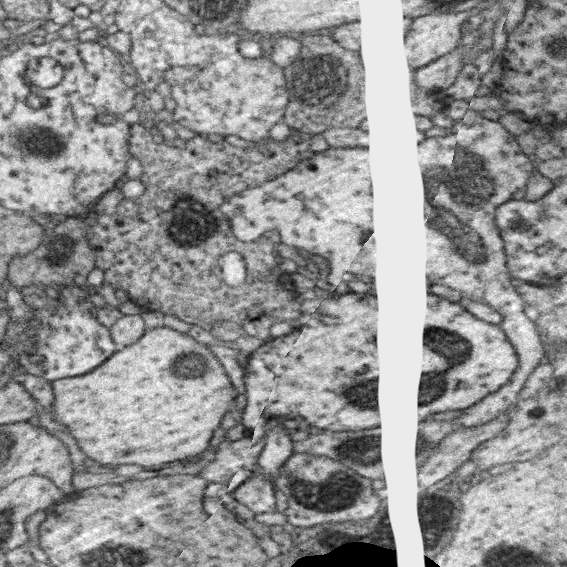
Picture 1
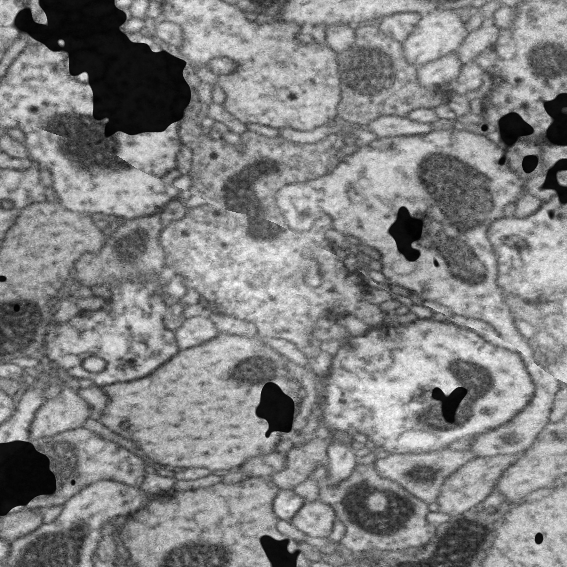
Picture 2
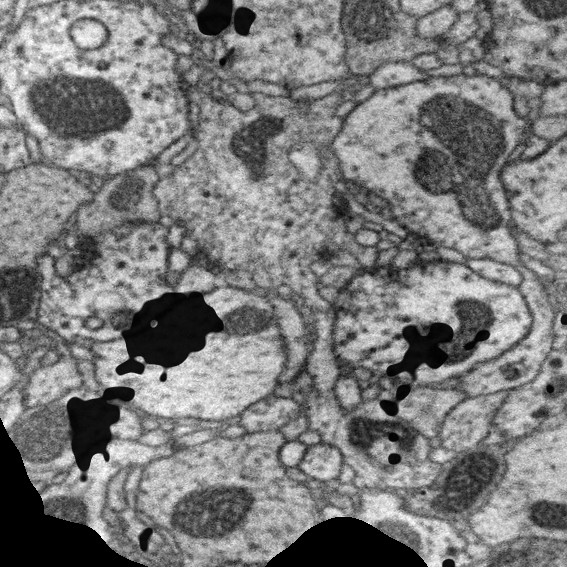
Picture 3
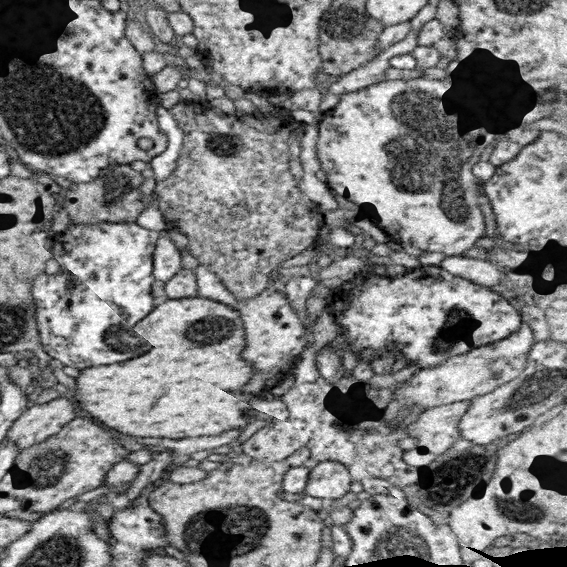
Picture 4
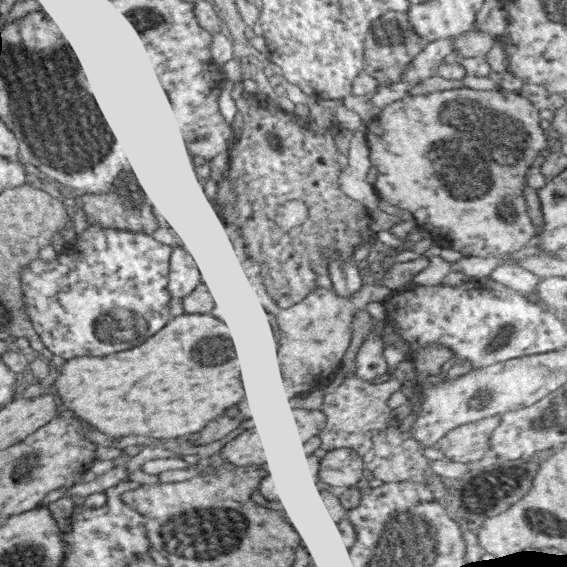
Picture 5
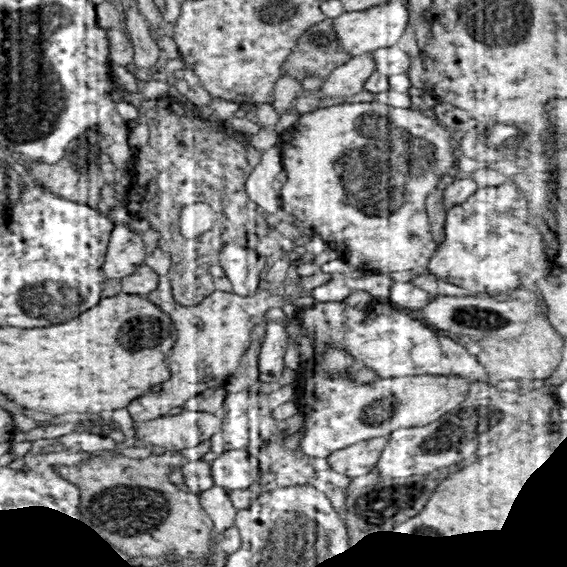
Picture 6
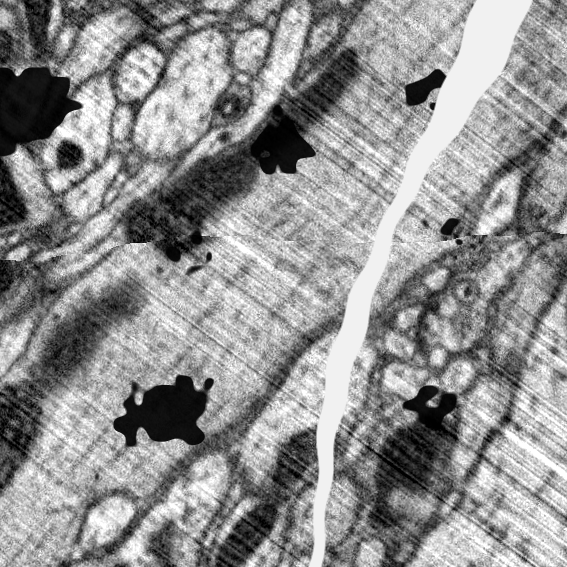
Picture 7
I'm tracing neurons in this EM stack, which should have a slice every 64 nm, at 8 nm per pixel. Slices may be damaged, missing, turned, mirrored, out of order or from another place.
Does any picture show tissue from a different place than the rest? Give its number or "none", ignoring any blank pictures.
7

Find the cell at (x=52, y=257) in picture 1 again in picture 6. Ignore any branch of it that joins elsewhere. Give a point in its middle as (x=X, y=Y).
(x=78, y=177)

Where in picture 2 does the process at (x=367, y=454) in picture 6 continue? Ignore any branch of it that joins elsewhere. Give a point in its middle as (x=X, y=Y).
(x=466, y=489)

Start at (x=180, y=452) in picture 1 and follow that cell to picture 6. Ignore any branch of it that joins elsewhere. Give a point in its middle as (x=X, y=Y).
(x=108, y=357)

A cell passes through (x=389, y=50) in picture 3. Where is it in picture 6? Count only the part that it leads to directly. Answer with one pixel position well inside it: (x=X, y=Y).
(x=316, y=53)

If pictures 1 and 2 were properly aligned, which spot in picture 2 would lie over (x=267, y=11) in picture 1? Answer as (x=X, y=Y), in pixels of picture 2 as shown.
(x=320, y=2)

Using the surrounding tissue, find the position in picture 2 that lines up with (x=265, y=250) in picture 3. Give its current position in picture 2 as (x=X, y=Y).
(x=269, y=302)

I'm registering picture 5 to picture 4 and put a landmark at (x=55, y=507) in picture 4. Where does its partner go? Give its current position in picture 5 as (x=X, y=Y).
(x=31, y=504)

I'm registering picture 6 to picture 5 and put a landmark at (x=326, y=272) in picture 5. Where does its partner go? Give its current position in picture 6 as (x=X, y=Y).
(x=230, y=277)

